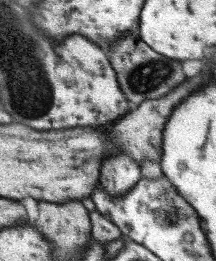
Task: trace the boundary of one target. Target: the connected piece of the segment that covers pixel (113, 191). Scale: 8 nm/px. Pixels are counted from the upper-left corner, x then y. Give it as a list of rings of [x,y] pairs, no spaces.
[[[110,153],[100,165],[100,185],[111,196],[123,196],[138,181],[139,165],[124,153]]]

